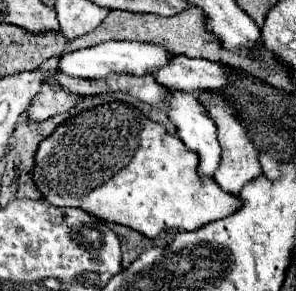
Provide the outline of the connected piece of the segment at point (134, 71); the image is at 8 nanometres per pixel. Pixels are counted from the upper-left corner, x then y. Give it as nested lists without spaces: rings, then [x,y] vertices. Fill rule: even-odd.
[[[108,41],[96,47],[88,47],[88,49],[80,49],[80,51],[72,51],[66,53],[60,63],[58,69],[64,71],[70,77],[78,77],[78,79],[106,79],[112,73],[126,73],[126,75],[152,75],[154,71],[158,71],[158,67],[164,67],[166,63],[170,63],[174,57],[174,53],[170,53],[164,45],[160,43],[140,43],[140,41]]]

